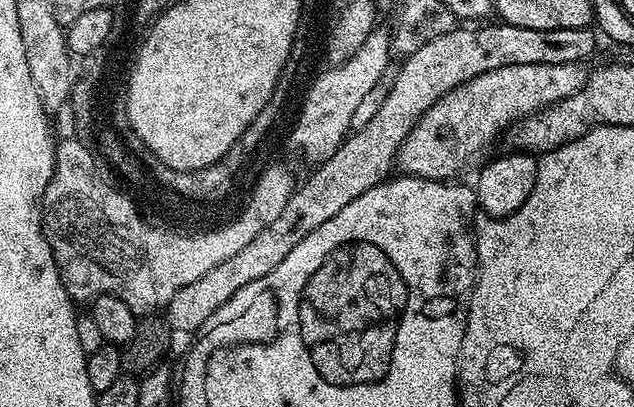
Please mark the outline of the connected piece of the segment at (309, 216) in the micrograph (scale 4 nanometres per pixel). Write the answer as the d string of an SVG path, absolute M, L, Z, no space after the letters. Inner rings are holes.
M504 22L486 23L484 26L458 26L439 38L431 38L427 46L419 46L411 55L404 57L397 81L392 81L379 114L345 137L331 158L322 160L312 169L305 181L296 185L293 197L283 206L279 218L271 222L239 254L219 262L215 270L203 274L199 282L191 282L171 298L167 306L167 323L174 333L193 332L204 329L207 318L215 314L235 293L251 282L271 274L311 230L319 230L323 222L335 218L347 202L355 202L359 194L367 194L377 184L390 179L393 163L401 152L401 143L413 132L431 106L439 102L451 90L461 87L479 74L499 70L512 64L581 64L597 48L594 29L572 28L571 30L527 30L523 26L511 26ZM485 27L486 28L481 28ZM477 28L477 29L473 29Z

